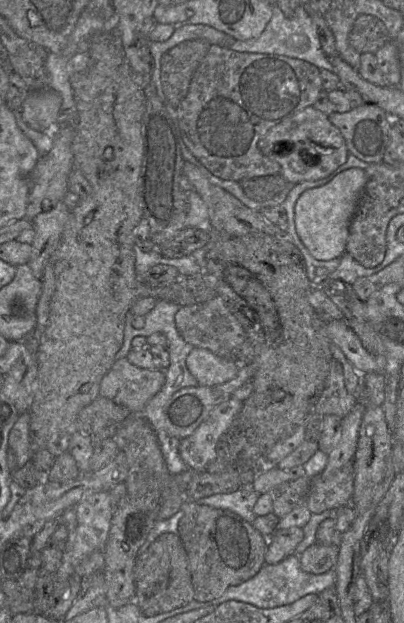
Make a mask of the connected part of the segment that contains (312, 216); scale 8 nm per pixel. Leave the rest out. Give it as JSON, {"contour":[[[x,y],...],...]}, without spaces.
{"contour":[[[350,168],[327,184],[308,189],[298,198],[294,209],[295,229],[301,242],[317,260],[340,258],[346,252],[349,226],[363,195],[367,177],[363,169]]]}

